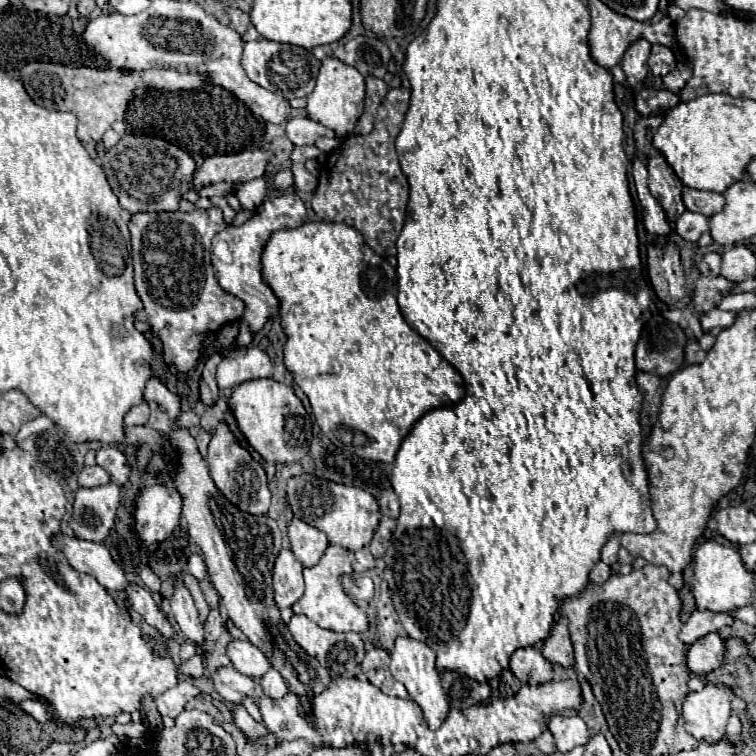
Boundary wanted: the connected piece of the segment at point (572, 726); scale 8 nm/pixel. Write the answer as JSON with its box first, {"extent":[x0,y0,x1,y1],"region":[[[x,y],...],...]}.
{"extent":[548,717,590,753],"region":[[[552,717],[548,723],[548,729],[552,731],[556,739],[556,747],[562,753],[568,753],[576,745],[586,745],[590,739],[590,731],[582,717]]]}

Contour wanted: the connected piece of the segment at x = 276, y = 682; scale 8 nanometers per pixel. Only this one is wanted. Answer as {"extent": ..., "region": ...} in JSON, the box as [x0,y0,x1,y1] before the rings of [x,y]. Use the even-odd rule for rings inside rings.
{"extent":[260,667,288,699],"region":[[[270,667],[270,669],[266,671],[266,675],[262,677],[260,685],[262,685],[264,693],[266,693],[268,697],[272,697],[272,699],[280,699],[280,697],[284,697],[284,695],[288,693],[288,687],[286,687],[282,675],[280,675],[274,667]]]}

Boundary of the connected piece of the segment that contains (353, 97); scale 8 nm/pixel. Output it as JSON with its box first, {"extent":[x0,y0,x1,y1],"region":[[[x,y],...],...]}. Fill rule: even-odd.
{"extent":[308,57,364,137],"region":[[[326,57],[322,61],[320,73],[316,77],[316,87],[314,91],[308,95],[308,115],[314,121],[320,121],[322,125],[330,127],[332,131],[336,131],[338,137],[348,137],[352,135],[352,129],[356,125],[356,121],[362,115],[364,109],[364,77],[358,73],[356,67],[342,63],[336,57]]]}

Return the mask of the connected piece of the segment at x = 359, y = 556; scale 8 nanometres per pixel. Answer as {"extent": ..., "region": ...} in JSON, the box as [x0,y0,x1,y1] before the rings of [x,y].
{"extent":[354,549,374,573],"region":[[[362,549],[358,553],[354,553],[354,571],[362,573],[366,569],[374,567],[374,557],[368,553],[368,549]]]}

